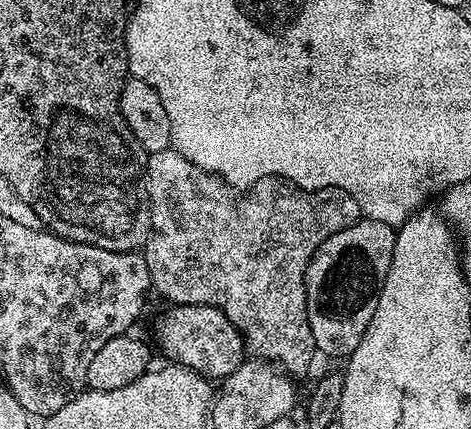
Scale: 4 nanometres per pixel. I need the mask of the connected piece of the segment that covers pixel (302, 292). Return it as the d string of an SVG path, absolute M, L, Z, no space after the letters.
M175 149L151 152L146 159L146 174L143 176L142 182L146 188L148 213L152 217L150 238L143 248L142 254L144 260L148 262L154 291L172 299L168 301L205 303L214 309L222 309L222 313L226 313L226 317L230 317L230 321L239 329L241 337L244 338L245 348L255 358L267 359L268 362L283 367L293 377L306 374L312 367L312 358L317 358L318 352L314 333L310 333L304 274L314 257L314 253L320 248L322 241L326 241L328 235L333 235L350 225L354 225L356 220L361 218L358 201L354 201L354 197L350 197L337 187L323 187L317 191L305 191L304 188L297 187L289 183L288 180L279 177L262 179L255 187L245 190L243 193L237 193L223 179L211 175L209 171L203 171L198 165L194 165L189 159L182 157L182 153L178 153Z

